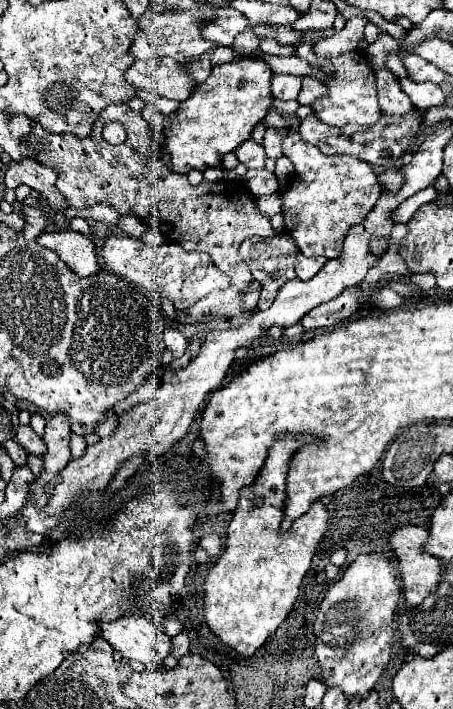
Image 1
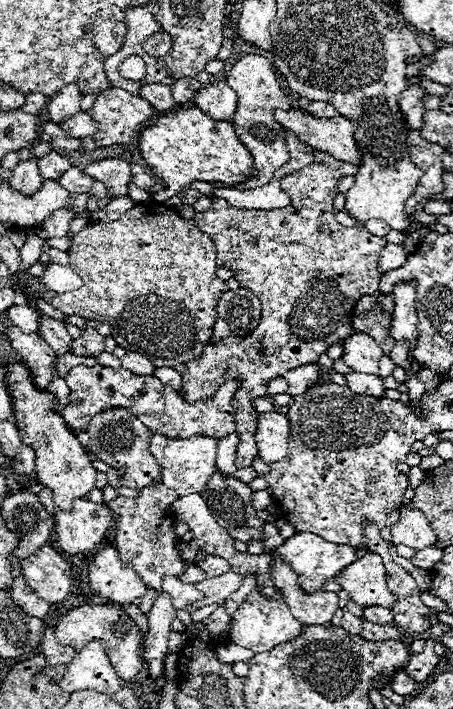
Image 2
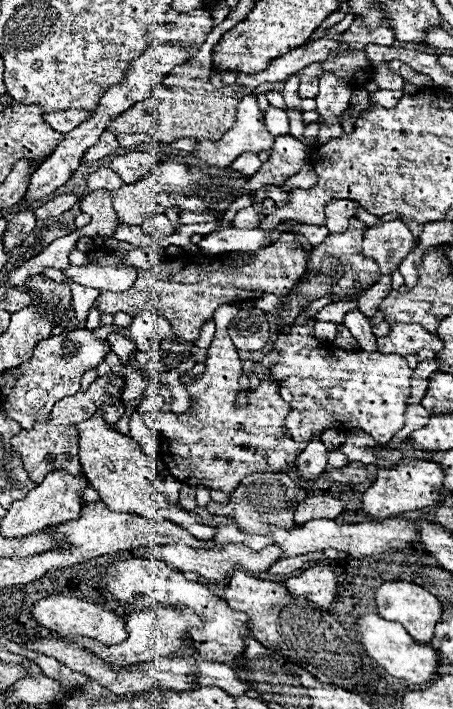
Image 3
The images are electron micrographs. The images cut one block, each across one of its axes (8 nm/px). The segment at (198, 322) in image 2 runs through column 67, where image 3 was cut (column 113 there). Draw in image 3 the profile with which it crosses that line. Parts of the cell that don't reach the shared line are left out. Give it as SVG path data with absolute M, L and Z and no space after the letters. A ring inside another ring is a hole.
M282 232L280 238L250 258L250 262L242 268L230 268L226 264L224 256L206 256L206 254L182 254L176 258L176 262L160 262L160 268L156 272L138 272L138 278L132 288L126 292L106 292L96 300L96 306L100 312L116 314L116 312L144 312L146 308L154 308L160 312L174 332L186 340L194 342L200 334L200 328L206 320L212 318L218 306L222 304L240 304L246 300L258 298L258 292L262 294L278 294L286 296L306 274L306 254L296 240L294 234Z

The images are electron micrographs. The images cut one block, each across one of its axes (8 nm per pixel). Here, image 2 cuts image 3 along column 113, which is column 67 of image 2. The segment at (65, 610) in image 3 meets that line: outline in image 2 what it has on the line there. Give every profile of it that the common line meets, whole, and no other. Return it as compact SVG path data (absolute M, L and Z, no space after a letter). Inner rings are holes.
M86 604L86 606L74 608L74 610L66 612L64 616L60 616L54 634L56 634L56 640L60 644L70 644L72 648L84 648L84 644L88 644L90 640L100 640L106 654L110 656L110 662L112 662L116 674L126 682L132 682L142 668L142 656L140 656L142 634L140 634L140 628L120 608L100 606L100 604L92 604L92 606Z

